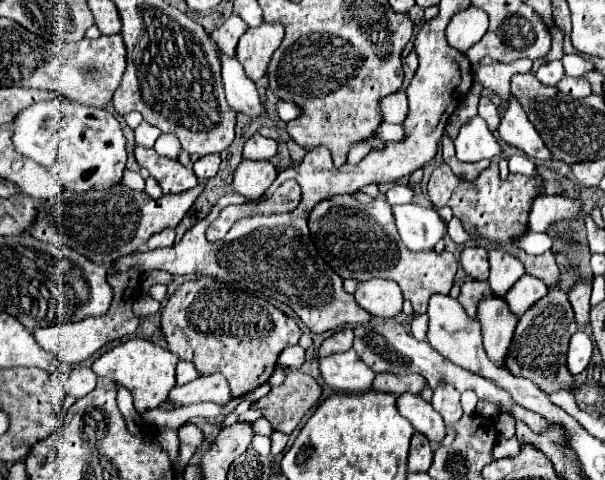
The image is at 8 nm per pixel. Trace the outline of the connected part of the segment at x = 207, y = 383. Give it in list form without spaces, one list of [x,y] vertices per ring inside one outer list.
[[[219,373],[209,375],[209,377],[199,377],[181,387],[175,385],[175,389],[169,393],[169,401],[173,401],[177,407],[205,403],[205,401],[225,405],[225,403],[229,403],[229,399],[231,399],[229,385],[227,385],[225,377]]]

